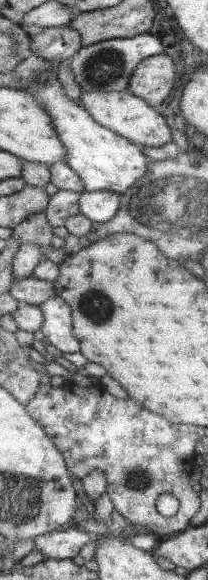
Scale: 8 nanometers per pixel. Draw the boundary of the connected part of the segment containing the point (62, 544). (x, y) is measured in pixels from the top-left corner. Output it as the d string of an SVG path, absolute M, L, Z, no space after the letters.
M79 529L52 531L34 539L34 546L44 558L78 559L78 552L94 540L92 534Z

